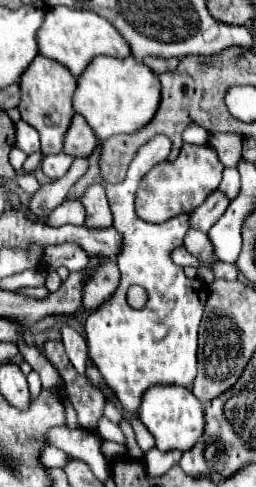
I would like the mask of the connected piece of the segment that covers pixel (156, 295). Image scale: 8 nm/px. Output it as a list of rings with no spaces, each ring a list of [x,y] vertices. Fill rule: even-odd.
[[[155,136],[145,146],[139,148],[137,156],[129,164],[127,178],[121,184],[105,184],[109,206],[111,206],[111,212],[113,212],[113,218],[115,218],[113,226],[125,238],[123,252],[117,256],[117,264],[119,264],[119,270],[121,270],[121,284],[119,284],[117,292],[113,294],[113,298],[107,300],[107,304],[99,306],[95,312],[89,314],[87,324],[85,324],[85,332],[87,332],[89,358],[95,362],[95,366],[103,374],[107,386],[115,390],[123,410],[131,418],[139,418],[137,412],[139,412],[139,406],[141,406],[141,398],[151,386],[155,386],[155,384],[163,384],[163,386],[165,384],[175,384],[175,386],[191,388],[191,384],[197,376],[197,328],[199,328],[199,322],[201,322],[201,316],[203,316],[208,292],[202,280],[187,278],[183,274],[183,268],[175,266],[169,258],[169,252],[183,244],[183,236],[189,230],[189,214],[179,214],[179,216],[175,216],[175,218],[171,218],[163,224],[145,222],[135,214],[135,190],[137,190],[141,178],[153,168],[153,164],[159,164],[159,162],[167,160],[169,152],[171,152],[169,138],[167,136]],[[135,284],[143,286],[145,292],[147,292],[147,304],[141,310],[135,310],[127,302],[127,290]]]

